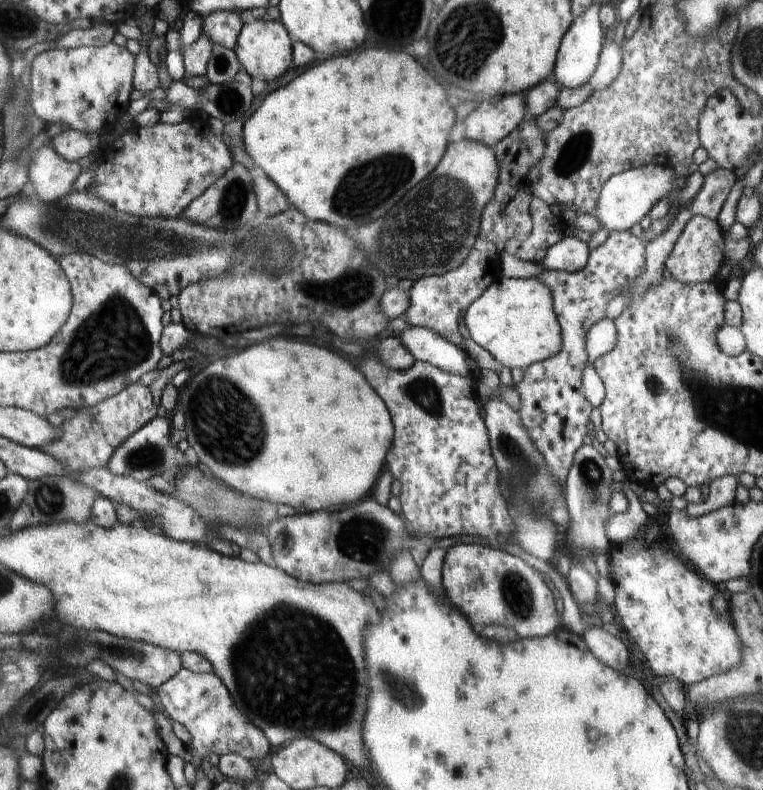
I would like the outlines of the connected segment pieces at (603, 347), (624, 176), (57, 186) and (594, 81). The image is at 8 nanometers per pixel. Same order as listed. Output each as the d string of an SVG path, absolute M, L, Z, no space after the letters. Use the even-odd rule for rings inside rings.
M606 317L605 319L596 322L588 332L586 332L586 352L587 362L594 366L594 362L608 354L610 350L614 350L618 334L616 324L612 319Z
M646 164L620 172L602 185L595 218L609 233L629 231L650 212L656 202L670 194L675 179L676 170L669 165Z
M49 145L36 151L29 164L29 171L35 196L42 202L51 203L72 193L74 182L80 176L82 167L78 161L68 162Z
M610 38L608 44L602 48L598 66L596 66L594 74L592 74L592 78L587 82L593 92L606 90L606 86L610 82L614 82L614 79L620 74L623 67L621 48L621 43L617 44Z

